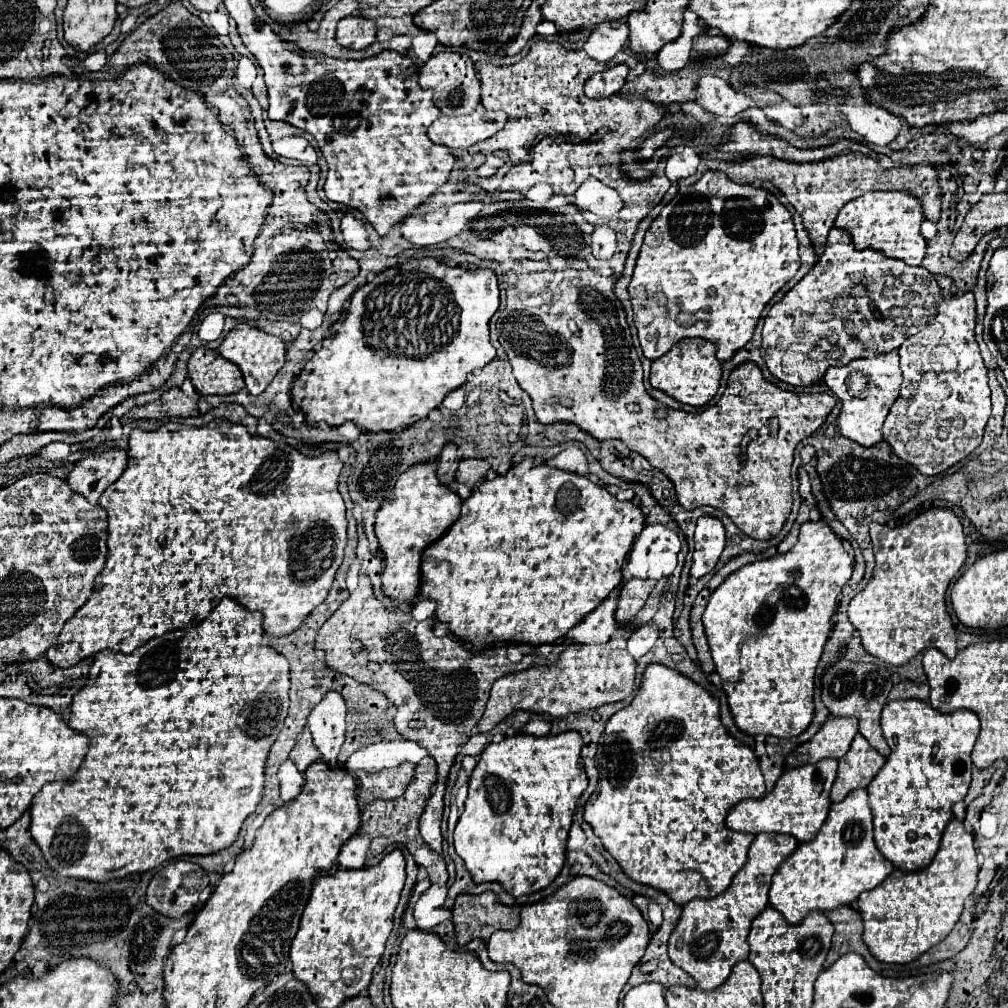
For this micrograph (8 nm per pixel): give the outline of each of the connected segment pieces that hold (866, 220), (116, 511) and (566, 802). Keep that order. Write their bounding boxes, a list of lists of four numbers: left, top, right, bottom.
[[836,192,926,266],[46,420,346,668],[454,732,588,898]]

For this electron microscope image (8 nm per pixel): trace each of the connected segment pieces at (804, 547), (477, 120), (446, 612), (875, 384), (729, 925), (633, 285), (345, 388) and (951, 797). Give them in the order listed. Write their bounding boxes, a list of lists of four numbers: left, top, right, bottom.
[[702,520,854,738],[428,106,506,148],[420,458,644,652],[824,350,902,448],[668,834,798,990],[628,172,798,362],[290,258,500,432],[866,700,980,872]]

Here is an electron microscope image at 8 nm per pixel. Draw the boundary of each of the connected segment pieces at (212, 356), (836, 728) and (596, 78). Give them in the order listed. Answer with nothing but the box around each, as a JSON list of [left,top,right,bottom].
[[188,348,244,394],[786,716,858,766],[586,64,628,98]]

